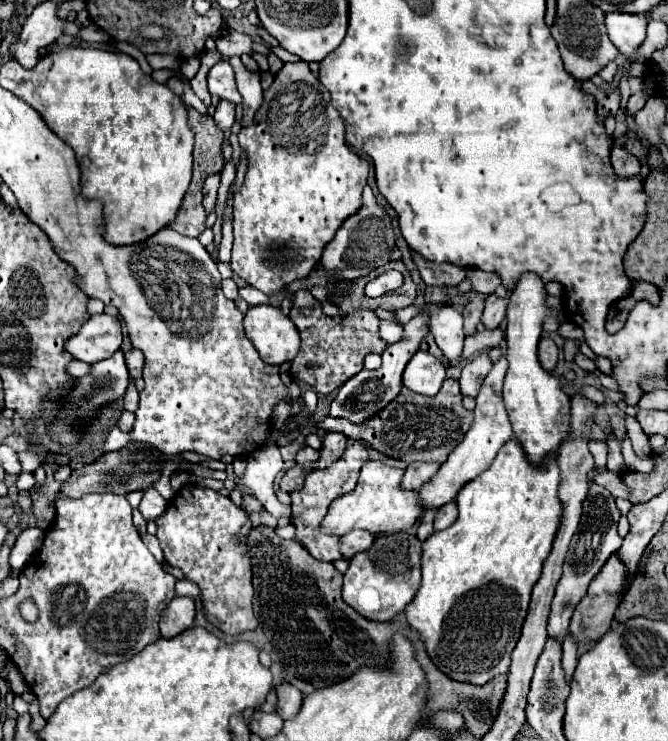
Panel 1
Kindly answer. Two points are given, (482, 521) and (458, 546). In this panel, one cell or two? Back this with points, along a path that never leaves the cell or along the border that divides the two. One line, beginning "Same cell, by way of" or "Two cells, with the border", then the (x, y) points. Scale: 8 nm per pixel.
Same cell, by way of (471, 534)

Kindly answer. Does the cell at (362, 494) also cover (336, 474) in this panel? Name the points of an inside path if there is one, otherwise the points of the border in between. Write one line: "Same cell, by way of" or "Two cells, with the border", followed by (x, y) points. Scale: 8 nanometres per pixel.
Two cells, with the border (341, 537), (322, 532), (322, 520), (326, 517), (330, 504), (338, 496), (352, 491), (356, 487), (360, 470), (369, 460)

